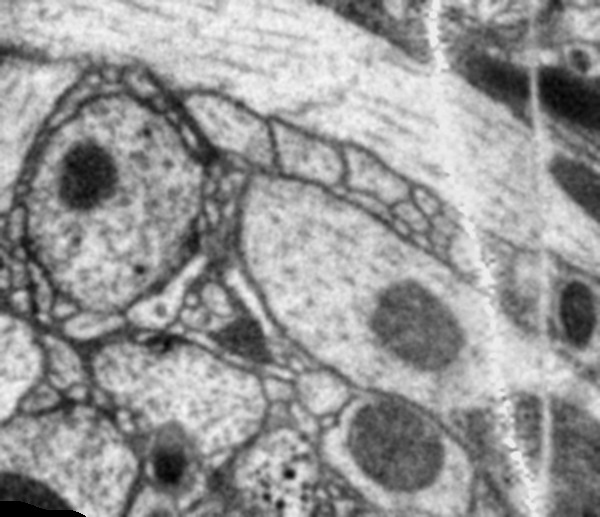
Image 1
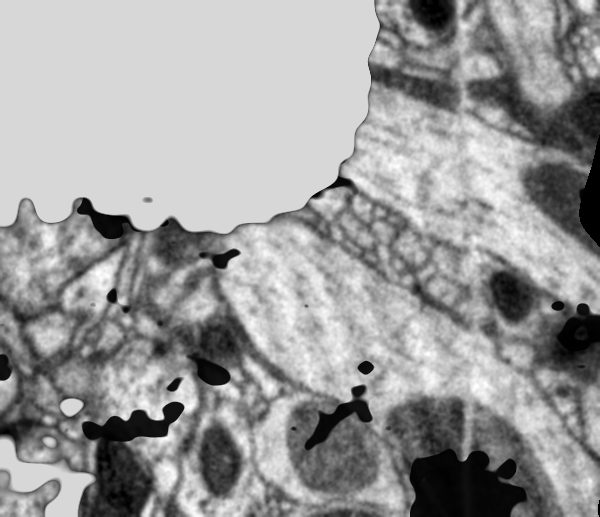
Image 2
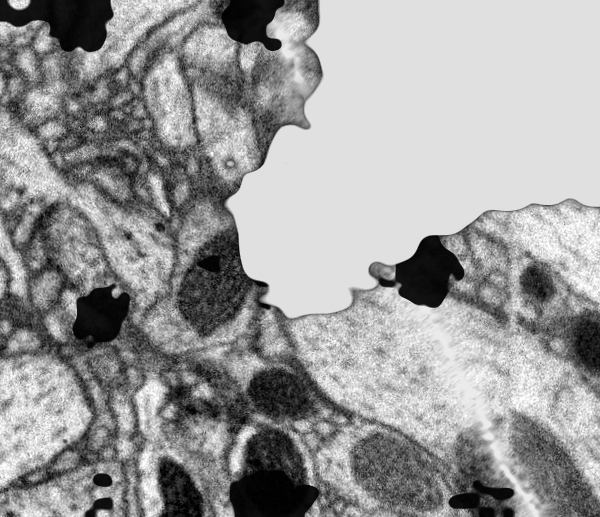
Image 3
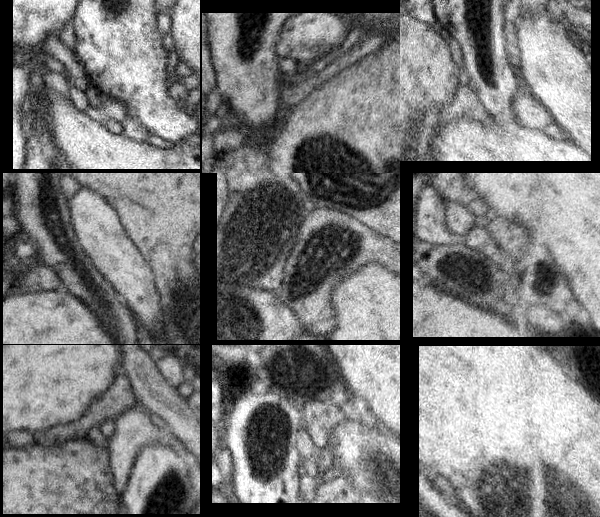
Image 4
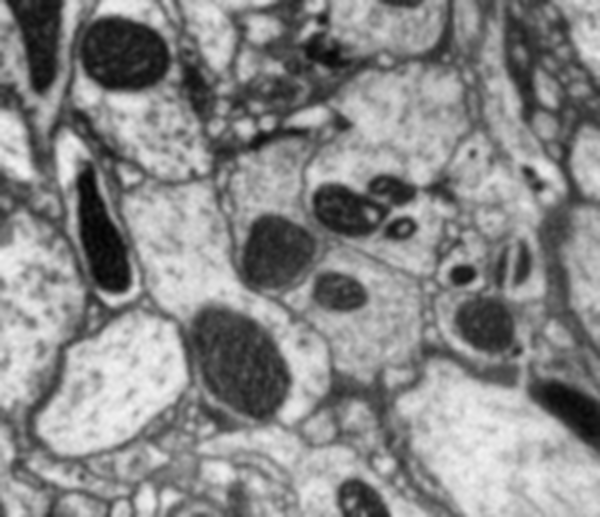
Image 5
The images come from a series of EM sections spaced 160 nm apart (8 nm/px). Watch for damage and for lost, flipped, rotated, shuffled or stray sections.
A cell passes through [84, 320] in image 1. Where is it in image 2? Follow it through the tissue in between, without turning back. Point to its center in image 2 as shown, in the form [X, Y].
[54, 332]

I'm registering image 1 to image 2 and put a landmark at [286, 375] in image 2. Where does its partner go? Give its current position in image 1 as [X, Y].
[359, 382]

